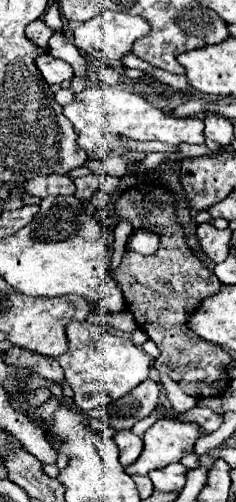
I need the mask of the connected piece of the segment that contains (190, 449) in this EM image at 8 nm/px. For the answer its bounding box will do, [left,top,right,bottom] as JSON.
[126,418,204,476]

